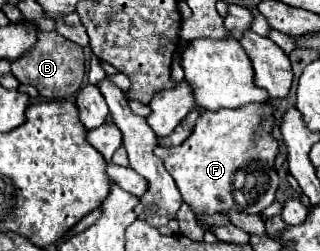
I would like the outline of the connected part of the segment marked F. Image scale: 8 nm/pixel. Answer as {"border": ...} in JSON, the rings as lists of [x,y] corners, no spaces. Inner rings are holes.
{"border":[[[270,102],[246,104],[236,110],[200,110],[196,128],[180,146],[158,146],[154,152],[164,160],[166,170],[174,178],[184,202],[190,204],[194,214],[214,214],[226,208],[236,208],[248,214],[260,214],[266,206],[274,202],[274,194],[278,188],[278,172],[274,168],[274,160],[282,142],[272,136],[272,128],[274,108]],[[258,128],[262,128],[262,132],[256,142],[252,138],[256,136]]]}

